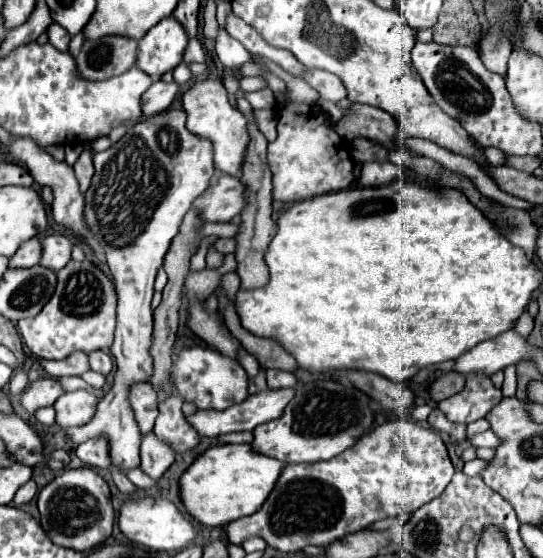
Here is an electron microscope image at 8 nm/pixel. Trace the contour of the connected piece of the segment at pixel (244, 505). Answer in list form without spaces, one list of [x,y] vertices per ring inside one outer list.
[[[223,444],[223,446],[215,446],[205,450],[201,456],[197,456],[197,460],[183,472],[183,476],[179,478],[179,494],[181,494],[181,502],[187,510],[187,514],[197,520],[203,526],[227,526],[229,522],[249,516],[253,512],[257,512],[263,502],[267,500],[269,492],[273,490],[279,474],[283,470],[283,462],[257,454],[251,450],[251,446],[247,444]]]

